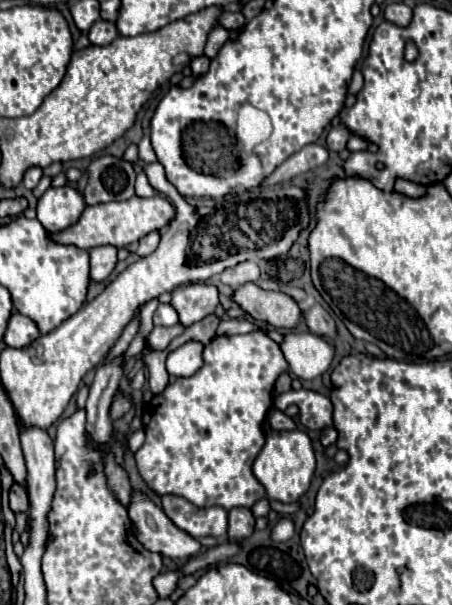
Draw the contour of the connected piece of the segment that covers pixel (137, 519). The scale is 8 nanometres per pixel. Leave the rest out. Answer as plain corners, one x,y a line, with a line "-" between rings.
133,493
133,503
127,511
133,523
133,533
145,549
169,559
191,559
199,553
201,543
189,533
181,531
145,495

